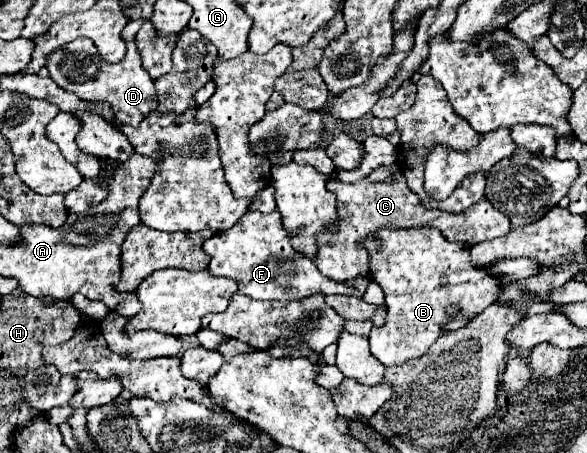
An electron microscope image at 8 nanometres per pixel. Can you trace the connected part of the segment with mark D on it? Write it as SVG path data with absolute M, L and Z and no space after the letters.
M130 21L130 23L134 23L134 31L130 29L132 25L128 25L122 33L122 39L126 41L128 51L126 51L126 57L120 63L110 65L110 63L100 61L92 41L86 39L86 37L80 37L80 39L68 43L66 47L50 53L48 59L46 59L46 69L50 71L50 77L62 89L76 93L82 99L108 101L120 123L138 125L152 109L156 109L158 97L156 97L156 89L154 89L154 83L152 83L150 75L144 71L144 67L140 63L140 55L138 55L136 43L134 43L134 33L140 29L142 21Z

